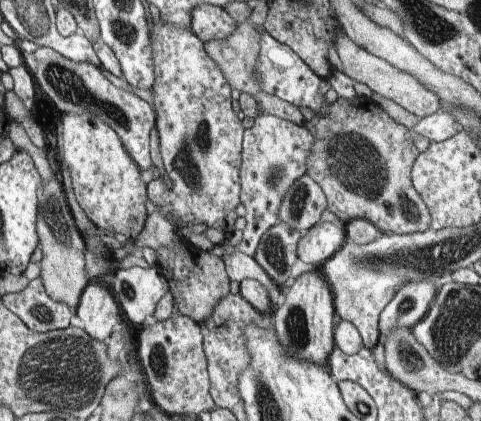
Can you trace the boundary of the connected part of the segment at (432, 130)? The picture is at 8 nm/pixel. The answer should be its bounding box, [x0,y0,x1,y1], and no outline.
[411,110,462,141]

